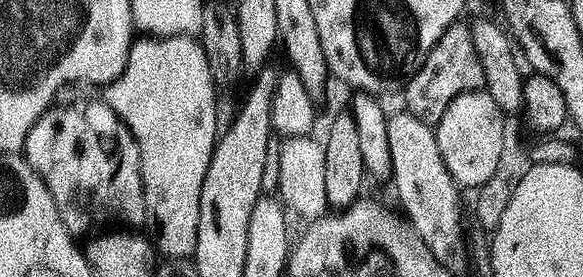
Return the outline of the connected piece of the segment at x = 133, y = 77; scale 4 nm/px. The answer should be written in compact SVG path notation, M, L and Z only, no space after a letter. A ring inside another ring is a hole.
M141 37L136 40L129 54L127 69L117 80L108 84L103 91L103 102L123 120L129 132L135 137L141 154L141 180L145 186L145 204L149 210L151 227L157 230L155 247L158 252L165 254L166 260L170 259L193 259L197 254L197 242L199 241L199 209L203 197L203 181L207 177L207 169L213 160L213 152L217 150L219 130L217 131L217 94L219 88L214 83L211 66L208 64L207 55L200 42L196 38L186 37L184 39L155 39L152 37Z

